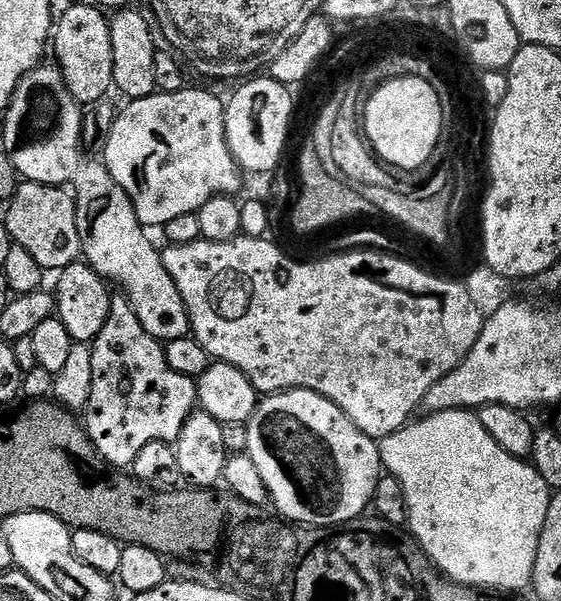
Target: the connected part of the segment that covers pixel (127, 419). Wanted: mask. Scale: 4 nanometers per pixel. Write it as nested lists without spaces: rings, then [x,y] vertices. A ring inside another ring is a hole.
[[[117,296],[109,298],[104,327],[100,327],[100,335],[96,335],[90,345],[92,387],[84,410],[84,428],[95,453],[111,469],[126,471],[133,466],[136,455],[148,447],[148,443],[174,443],[177,440],[181,427],[198,405],[198,386],[195,378],[180,375],[168,367],[163,342],[148,335],[140,319],[136,319],[136,311],[132,311],[129,301],[125,296]]]

